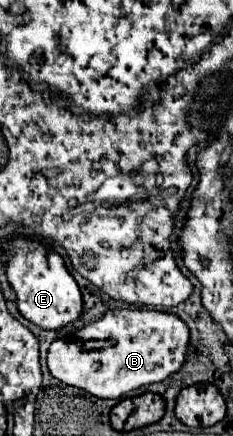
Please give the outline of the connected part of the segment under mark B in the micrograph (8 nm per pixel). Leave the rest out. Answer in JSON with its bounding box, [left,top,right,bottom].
[49,309,189,399]

